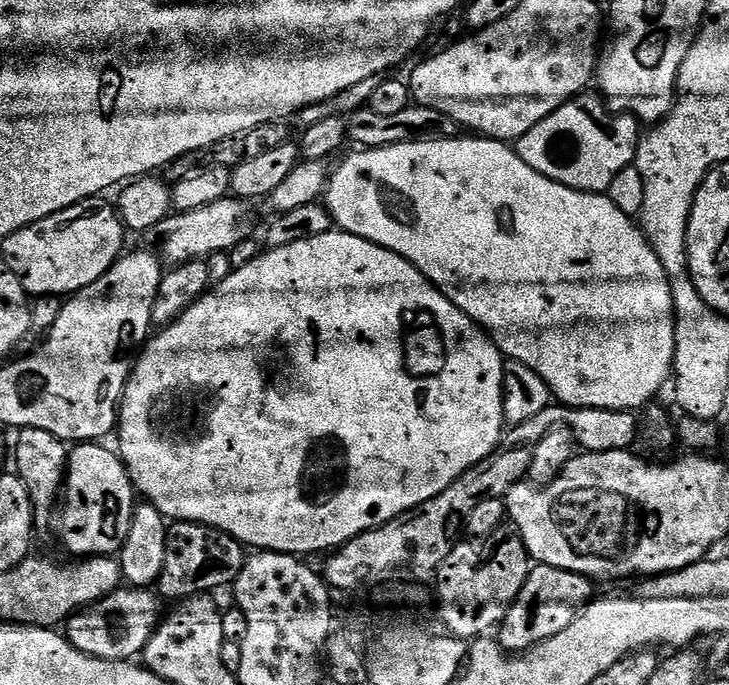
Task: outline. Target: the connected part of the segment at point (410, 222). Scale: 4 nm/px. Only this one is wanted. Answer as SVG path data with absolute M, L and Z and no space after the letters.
M457 138L455 140L423 140L422 142L395 144L394 146L386 146L385 148L365 148L363 150L353 151L353 156L346 157L337 168L334 168L328 181L326 207L332 216L333 225L335 225L339 231L349 232L358 238L374 242L378 246L382 246L386 250L390 250L394 254L406 258L406 262L413 264L441 294L446 298L450 298L450 302L454 302L454 306L458 306L458 310L462 310L472 321L480 325L480 327L492 337L493 342L500 347L501 353L503 353L508 360L517 360L526 366L530 366L530 370L534 370L534 374L538 374L538 378L542 378L546 382L546 386L552 391L553 397L555 397L563 407L622 410L623 412L635 413L637 411L636 408L641 407L640 409L643 409L645 406L651 405L653 401L655 401L652 399L663 390L664 383L666 383L667 380L669 383L674 376L674 365L676 363L676 311L674 310L674 298L672 297L666 270L662 266L658 254L652 249L652 245L648 243L643 231L638 227L637 221L631 216L622 214L622 210L618 210L618 206L614 206L614 202L610 202L610 198L607 194L579 192L573 188L562 186L542 174L538 174L538 170L526 166L526 162L522 162L520 155L509 147L507 143L491 138L472 139L476 140L463 140L463 138Z

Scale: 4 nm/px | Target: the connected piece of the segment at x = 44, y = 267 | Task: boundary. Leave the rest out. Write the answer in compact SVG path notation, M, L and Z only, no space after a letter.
M93 198L10 234L2 241L2 254L29 297L68 298L98 282L116 265L125 251L124 236L126 229L119 211L104 198Z

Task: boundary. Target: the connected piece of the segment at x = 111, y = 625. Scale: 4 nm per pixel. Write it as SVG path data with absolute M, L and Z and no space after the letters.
M124 586L102 598L97 604L81 608L66 621L66 635L69 642L87 656L102 660L135 661L143 653L158 627L161 612L156 605L157 597L155 595L152 597L152 594L148 590Z

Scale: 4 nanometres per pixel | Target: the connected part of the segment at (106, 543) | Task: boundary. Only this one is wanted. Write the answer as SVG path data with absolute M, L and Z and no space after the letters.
M80 442L75 445L68 453L68 470L66 473L66 487L62 492L62 508L64 504L64 513L60 516L60 536L64 539L64 544L73 552L73 557L87 558L90 556L111 556L119 553L124 547L126 538L130 534L130 526L132 525L132 514L134 511L134 503L132 504L132 496L134 497L134 489L132 487L132 479L128 476L128 469L124 466L124 461L120 459L115 451L112 452L100 442Z

